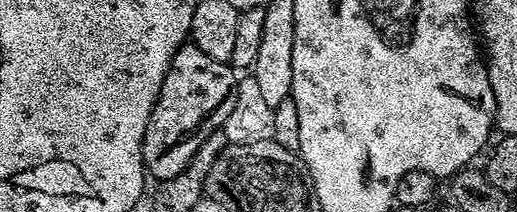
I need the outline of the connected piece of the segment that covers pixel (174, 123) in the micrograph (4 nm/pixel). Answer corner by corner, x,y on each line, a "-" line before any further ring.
184,44
173,56
169,64
169,72
165,72
165,80
161,84
159,98
151,113
151,122
145,128
143,137
143,164
148,175
155,180
178,179
183,169
196,161
199,145
227,117
235,96
237,74
226,62
213,60
213,56
205,56
201,48
193,44

